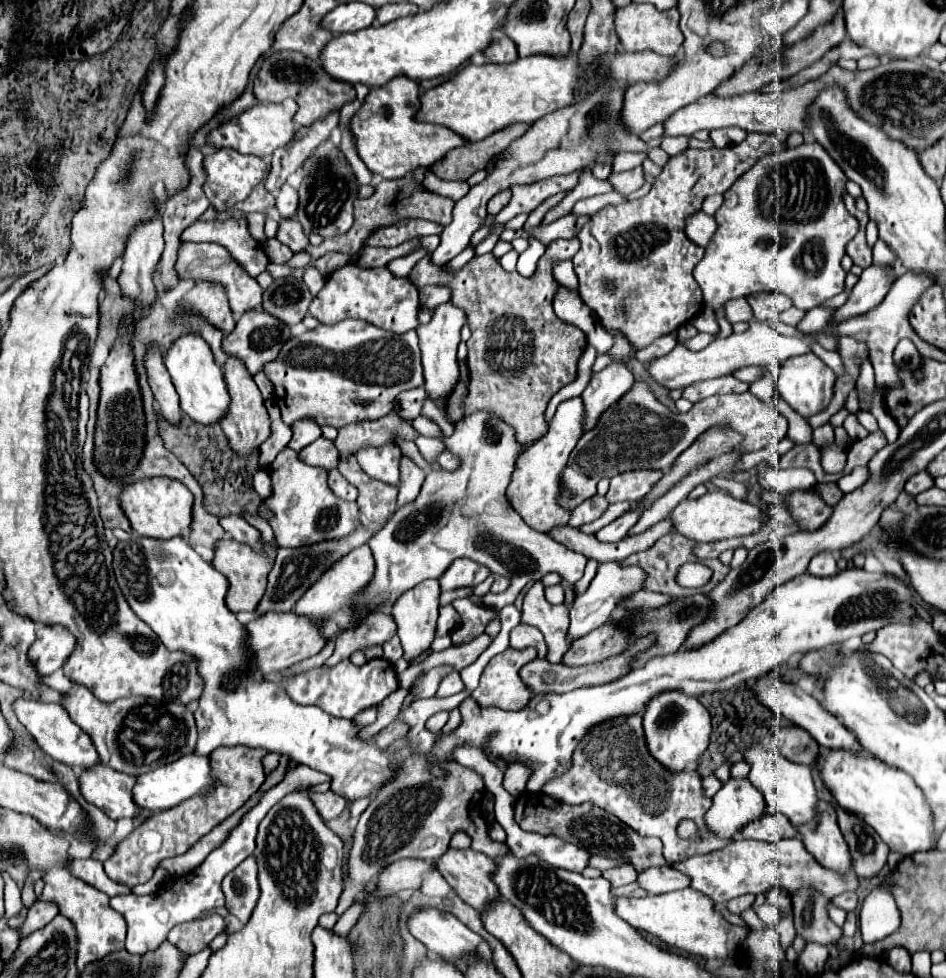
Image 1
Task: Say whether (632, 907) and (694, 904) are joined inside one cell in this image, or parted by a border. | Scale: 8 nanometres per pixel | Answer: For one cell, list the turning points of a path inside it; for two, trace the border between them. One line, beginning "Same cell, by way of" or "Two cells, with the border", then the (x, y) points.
Same cell, by way of (692, 909)

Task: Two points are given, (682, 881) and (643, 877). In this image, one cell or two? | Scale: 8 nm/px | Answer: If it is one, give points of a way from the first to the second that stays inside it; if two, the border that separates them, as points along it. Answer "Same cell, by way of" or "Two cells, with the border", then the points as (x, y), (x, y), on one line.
Same cell, by way of (652, 880)

